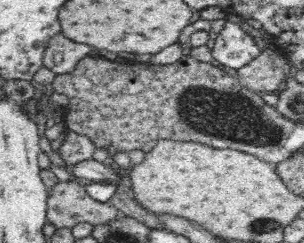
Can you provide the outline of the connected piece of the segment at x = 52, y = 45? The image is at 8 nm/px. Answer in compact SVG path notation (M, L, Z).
M56 34L50 39L43 56L43 66L56 74L72 72L80 59L92 52L90 44L80 44L64 34Z

